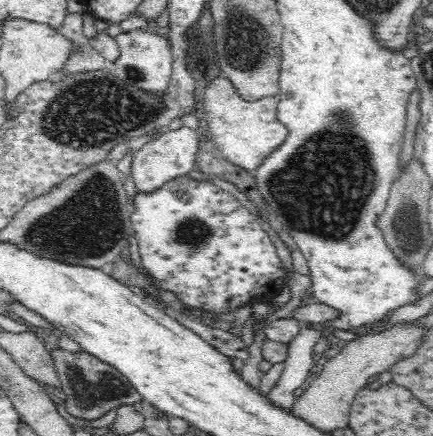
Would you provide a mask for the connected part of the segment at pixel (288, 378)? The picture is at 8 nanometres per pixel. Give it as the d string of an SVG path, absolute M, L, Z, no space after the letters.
M301 327L299 333L287 343L288 352L284 358L286 368L282 368L282 374L273 388L262 399L276 408L284 409L290 406L290 400L294 393L300 389L306 376L310 374L312 366L313 345L323 337L319 337L316 330Z

